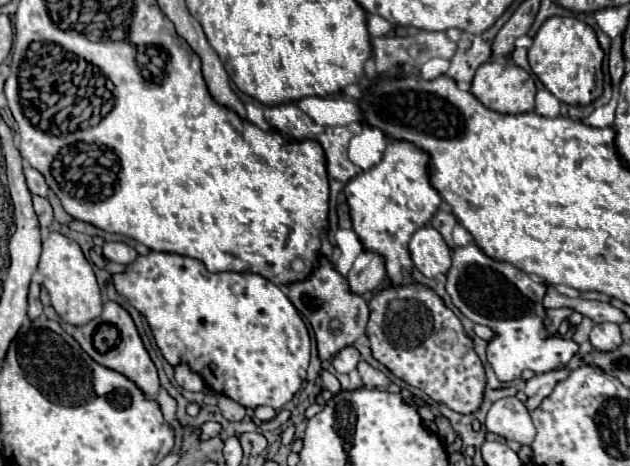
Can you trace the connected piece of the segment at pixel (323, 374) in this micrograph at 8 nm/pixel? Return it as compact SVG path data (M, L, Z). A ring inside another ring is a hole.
M320 370L320 378L322 378L322 384L332 392L332 396L340 392L340 382L338 382L336 376L332 376L328 370Z

